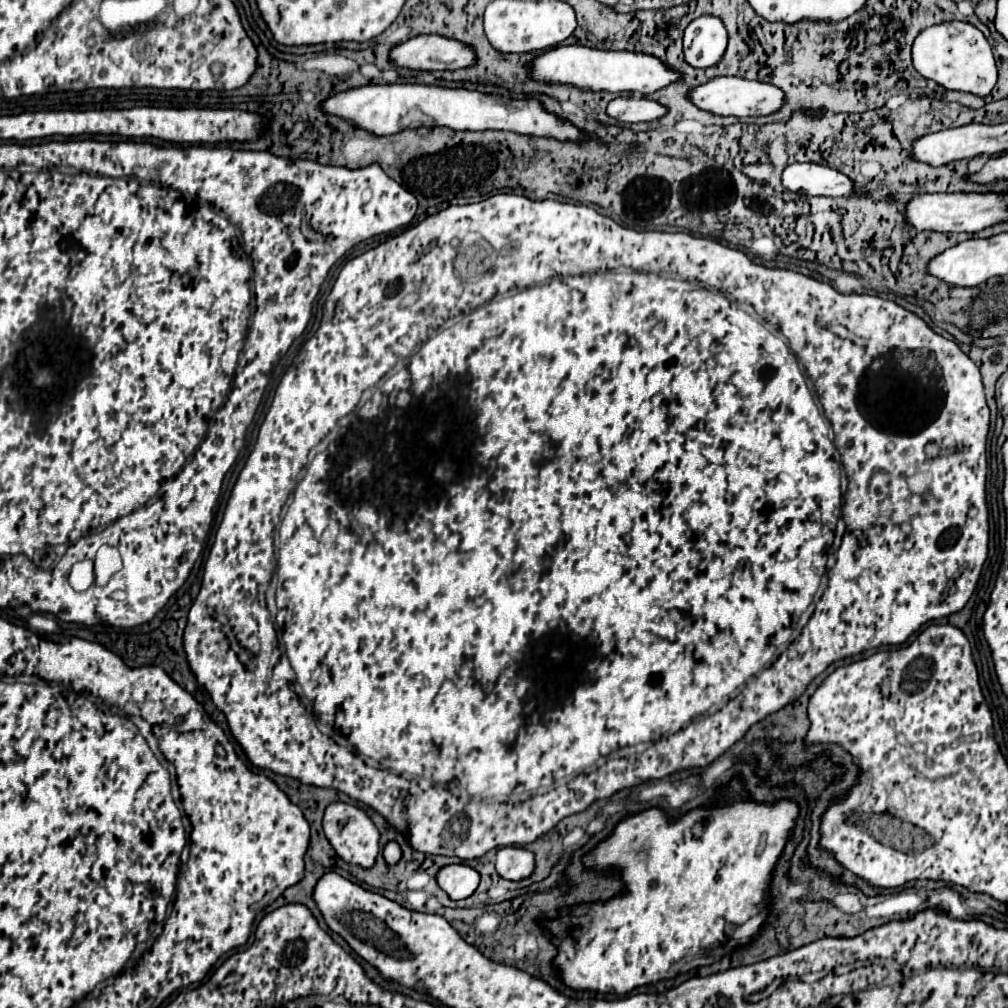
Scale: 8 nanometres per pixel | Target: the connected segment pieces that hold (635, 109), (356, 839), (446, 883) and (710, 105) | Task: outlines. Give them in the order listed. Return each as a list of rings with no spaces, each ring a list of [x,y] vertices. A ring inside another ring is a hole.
[[[643,96],[633,98],[615,98],[607,104],[607,114],[619,122],[635,124],[635,122],[651,122],[663,116],[667,110],[653,100],[647,100]]]
[[[345,802],[329,804],[325,808],[325,816],[323,816],[323,832],[325,832],[327,840],[331,842],[333,850],[337,852],[337,856],[341,860],[345,860],[347,864],[357,864],[361,868],[375,866],[375,858],[379,854],[379,832],[375,828],[375,824],[371,822],[371,818],[361,808],[345,804]]]
[[[453,864],[439,870],[437,882],[451,900],[463,900],[475,894],[479,886],[479,872],[465,864]]]
[[[717,76],[701,86],[691,88],[687,94],[687,100],[693,102],[699,110],[705,110],[715,116],[745,118],[745,116],[767,116],[767,114],[779,110],[783,106],[783,92],[777,86],[765,84],[765,82],[745,80],[745,78],[737,78],[737,76]]]

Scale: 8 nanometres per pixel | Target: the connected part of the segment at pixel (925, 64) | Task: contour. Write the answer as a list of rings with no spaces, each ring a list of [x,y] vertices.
[[[961,20],[921,30],[913,40],[913,66],[923,78],[933,80],[947,90],[961,90],[977,96],[987,96],[997,82],[995,58],[987,38],[973,24]]]

